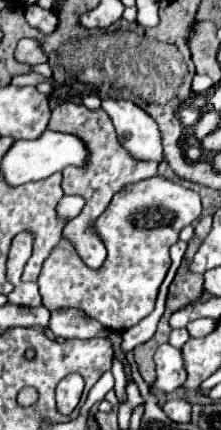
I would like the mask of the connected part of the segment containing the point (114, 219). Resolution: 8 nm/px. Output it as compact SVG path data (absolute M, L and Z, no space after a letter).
M154 176L126 186L112 198L110 206L98 220L98 232L102 234L102 240L108 248L106 262L98 270L92 270L84 266L84 262L80 260L80 256L76 254L70 242L60 240L60 244L52 250L52 254L42 264L42 272L38 276L38 286L40 286L44 306L50 312L58 308L82 310L84 314L88 314L88 318L98 320L106 330L112 330L112 332L124 332L132 328L154 310L158 288L170 268L168 250L172 244L178 242L180 230L192 224L200 214L202 214L202 202L198 192L188 190L180 184L174 184L162 176Z

